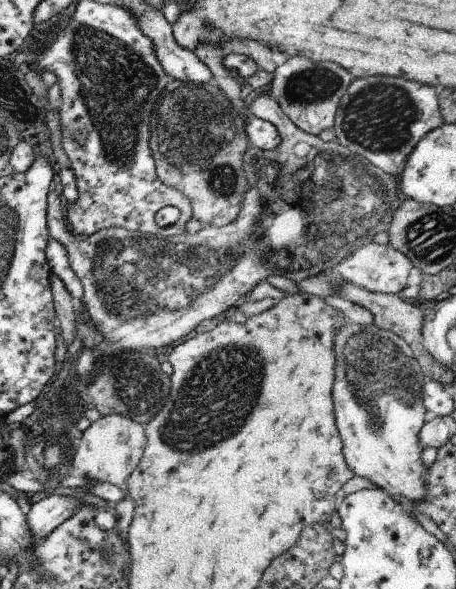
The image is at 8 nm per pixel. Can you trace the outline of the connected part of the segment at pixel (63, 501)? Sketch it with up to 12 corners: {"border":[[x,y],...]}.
{"border":[[66,495],[34,497],[25,514],[32,539],[68,520],[80,500]]}

